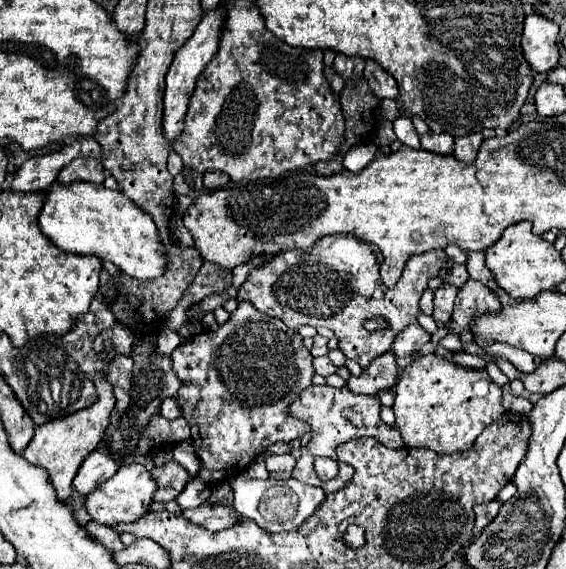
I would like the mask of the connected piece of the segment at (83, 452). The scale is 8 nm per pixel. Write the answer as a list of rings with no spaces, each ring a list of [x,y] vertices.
[[[95,378],[95,386],[97,386],[97,402],[91,404],[89,408],[83,408],[71,416],[65,418],[57,418],[51,422],[45,422],[43,426],[35,428],[35,436],[29,442],[29,446],[23,450],[23,458],[39,468],[45,468],[49,474],[49,480],[55,488],[57,498],[63,502],[71,496],[73,492],[73,478],[79,470],[79,466],[83,464],[83,460],[95,450],[99,448],[99,442],[103,438],[103,432],[109,424],[109,414],[115,406],[115,396],[113,396],[113,388],[109,382],[105,382],[105,378]]]

